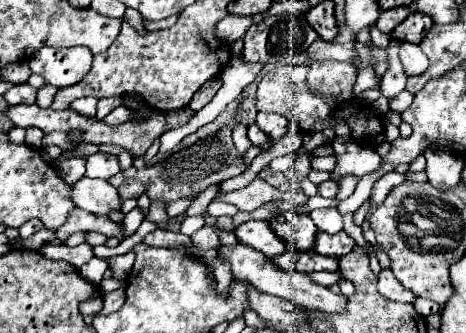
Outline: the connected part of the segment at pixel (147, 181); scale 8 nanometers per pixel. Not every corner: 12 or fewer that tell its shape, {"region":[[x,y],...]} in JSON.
{"region":[[223,127],[111,177],[121,201],[169,203],[245,173]]}

